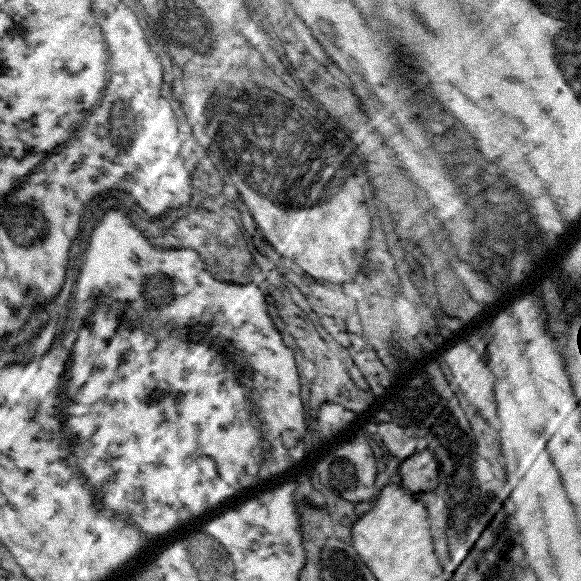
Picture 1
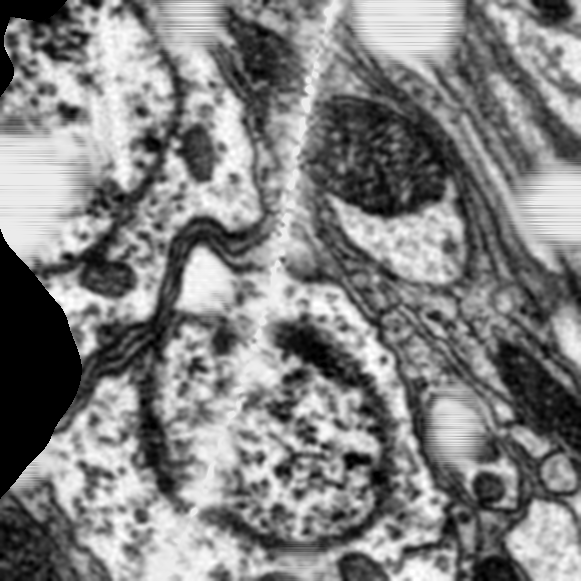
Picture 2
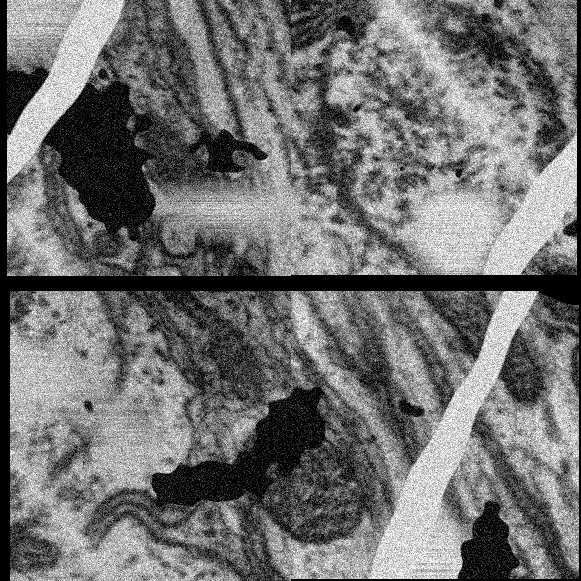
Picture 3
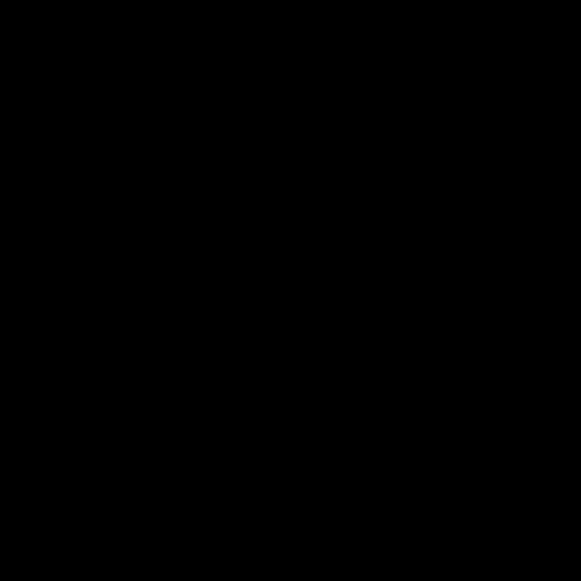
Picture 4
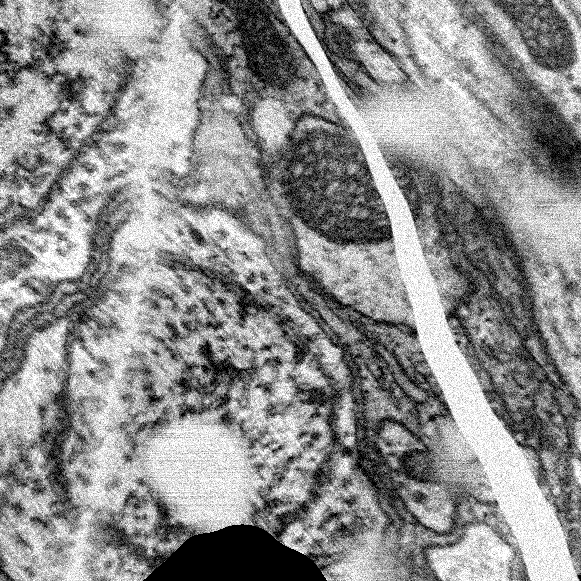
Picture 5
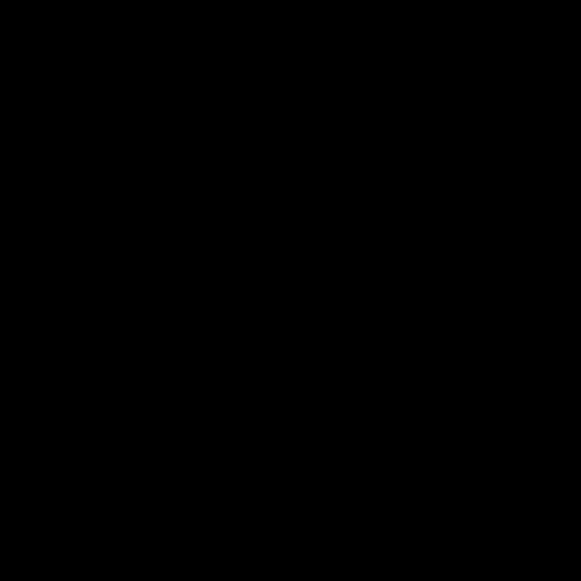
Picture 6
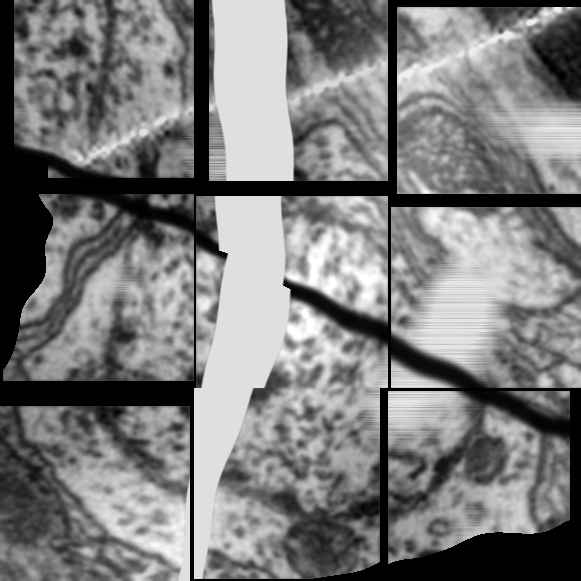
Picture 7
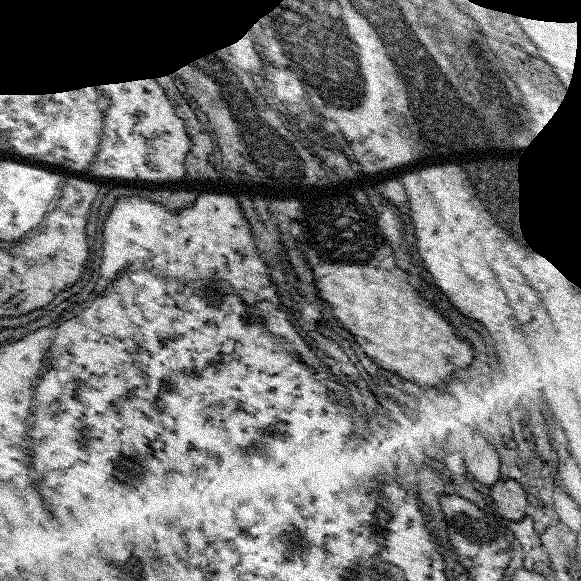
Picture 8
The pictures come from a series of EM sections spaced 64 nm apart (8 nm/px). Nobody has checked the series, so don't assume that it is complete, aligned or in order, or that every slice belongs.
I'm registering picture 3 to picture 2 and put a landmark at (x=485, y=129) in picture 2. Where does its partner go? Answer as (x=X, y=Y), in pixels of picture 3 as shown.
(x=404, y=461)

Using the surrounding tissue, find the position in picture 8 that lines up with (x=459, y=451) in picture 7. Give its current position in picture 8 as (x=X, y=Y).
(x=358, y=566)

